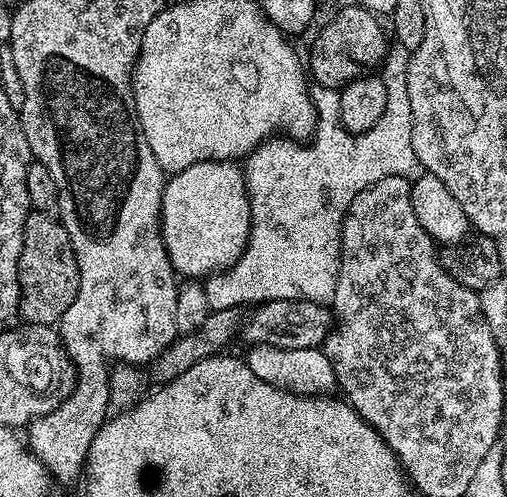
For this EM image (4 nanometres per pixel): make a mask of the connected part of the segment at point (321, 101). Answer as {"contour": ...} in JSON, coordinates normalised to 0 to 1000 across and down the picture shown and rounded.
{"contour":[[[763,115],[757,155],[765,177],[765,217],[736,262],[704,278],[675,252],[667,207],[669,183],[621,171],[615,181],[619,213],[627,219],[627,256],[609,284],[562,274],[527,278],[481,326],[485,390],[493,398],[493,473],[489,491],[467,523],[428,551],[404,561],[402,573],[416,624],[460,616],[491,618],[544,604],[596,604],[649,610],[663,588],[667,541],[675,535],[675,453],[694,402],[718,378],[757,362],[769,350],[821,360],[836,346],[813,298],[813,209],[805,209],[807,115]]]}

